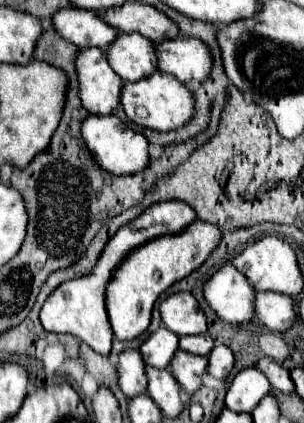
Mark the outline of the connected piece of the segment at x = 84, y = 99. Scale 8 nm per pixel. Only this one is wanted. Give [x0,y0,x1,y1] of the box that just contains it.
[76,48,122,114]

